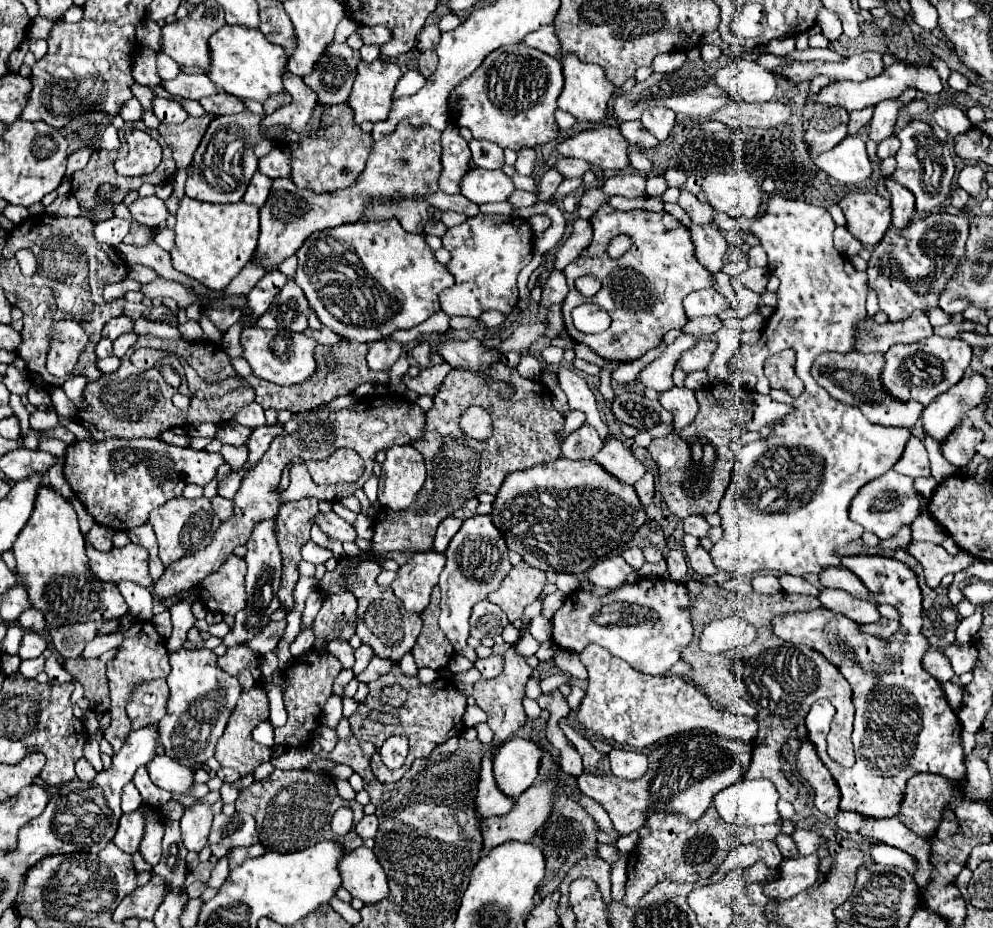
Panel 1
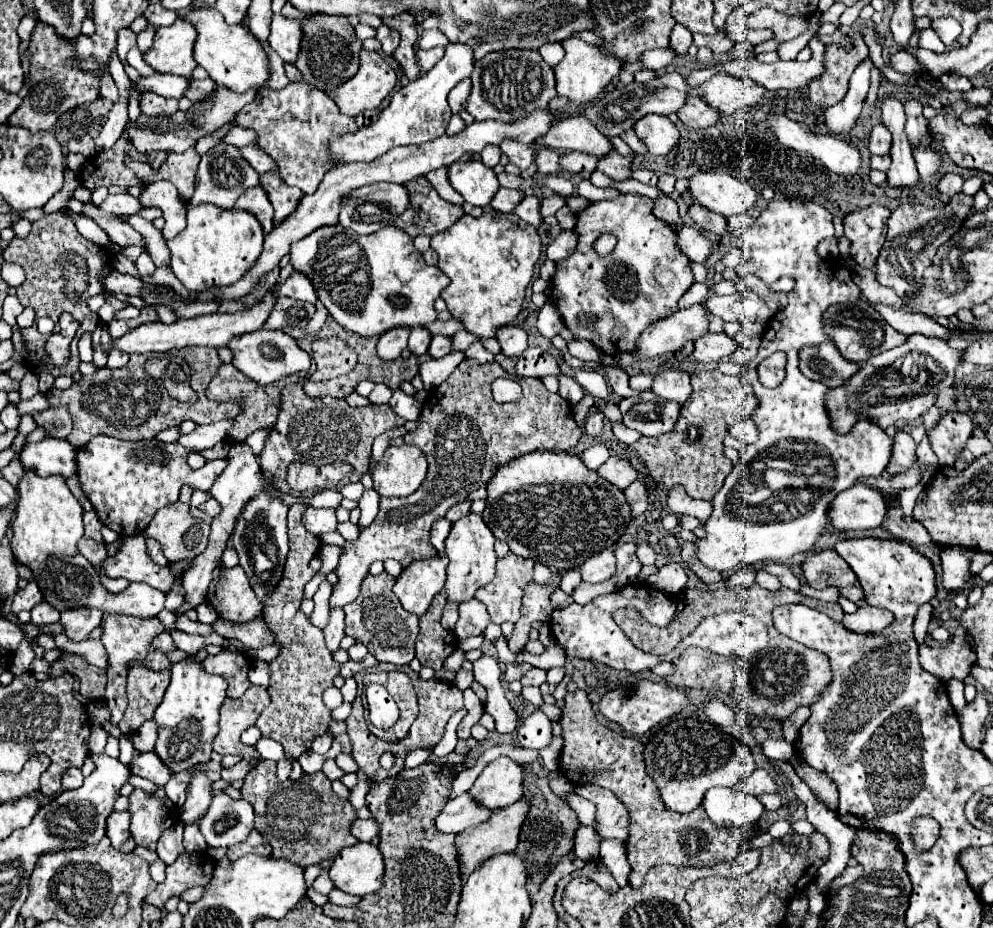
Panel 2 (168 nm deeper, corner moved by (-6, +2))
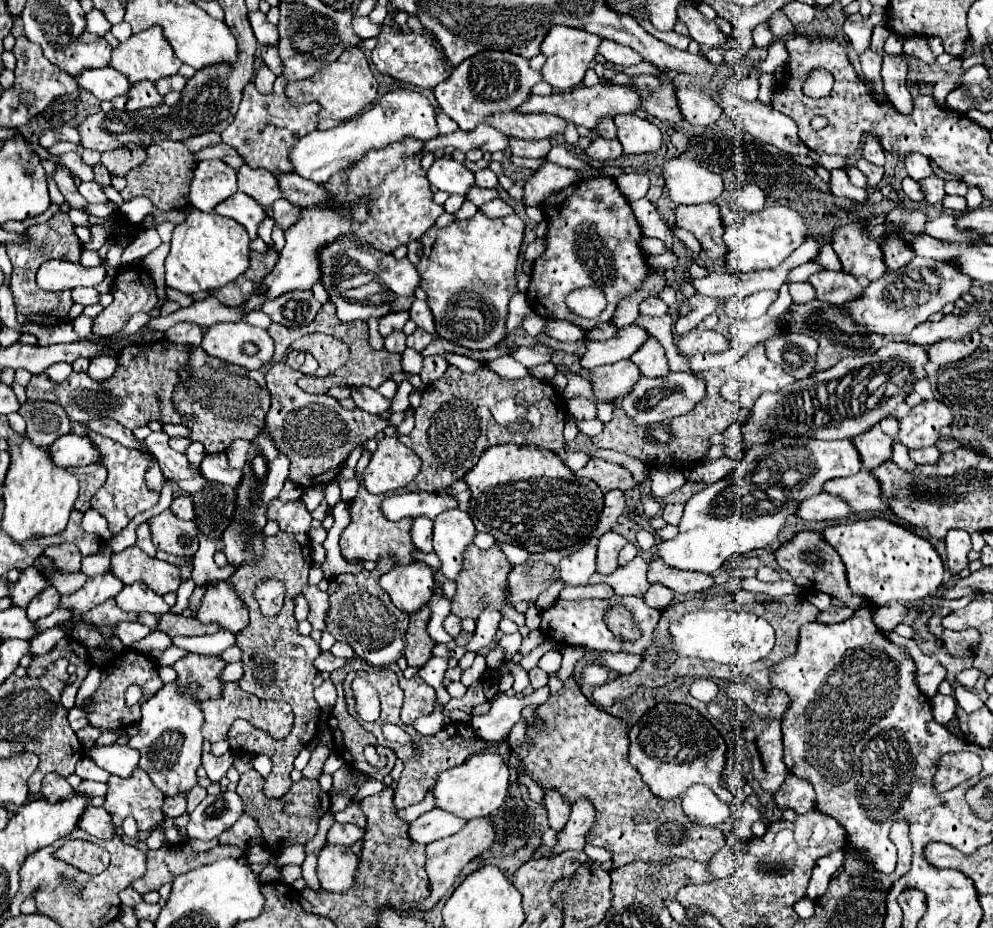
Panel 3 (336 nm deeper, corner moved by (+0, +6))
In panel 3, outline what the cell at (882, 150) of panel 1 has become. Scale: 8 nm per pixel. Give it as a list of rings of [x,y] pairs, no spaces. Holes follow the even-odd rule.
[[[860,158],[858,160],[858,164],[856,164],[864,174],[866,174],[866,178],[868,178],[868,188],[874,188],[880,180],[882,180],[882,174],[884,174],[884,168],[880,168],[880,166],[874,166],[874,164],[870,164],[870,162],[866,162],[864,158]]]

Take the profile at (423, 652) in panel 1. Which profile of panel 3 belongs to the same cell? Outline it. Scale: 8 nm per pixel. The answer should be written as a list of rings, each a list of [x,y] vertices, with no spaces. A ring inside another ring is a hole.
[[[424,604],[420,612],[410,616],[410,626],[406,632],[406,650],[404,650],[408,666],[422,668],[432,656],[432,648],[436,642],[428,636],[428,622],[430,622],[428,604]]]

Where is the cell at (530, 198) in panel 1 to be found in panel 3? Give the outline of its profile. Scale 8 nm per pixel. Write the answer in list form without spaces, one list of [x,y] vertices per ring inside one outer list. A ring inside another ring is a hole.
[[[480,186],[470,188],[470,196],[468,196],[468,200],[472,200],[476,206],[482,206],[494,198],[500,198],[500,192],[496,188],[480,188]]]

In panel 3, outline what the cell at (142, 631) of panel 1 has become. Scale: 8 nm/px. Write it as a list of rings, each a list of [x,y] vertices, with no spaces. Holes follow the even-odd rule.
[[[110,598],[104,604],[100,604],[98,608],[92,608],[90,612],[86,612],[86,618],[82,618],[82,620],[88,622],[88,624],[92,624],[92,626],[108,626],[108,628],[114,628],[122,620],[138,620],[138,614],[134,614],[134,612],[122,612],[116,606],[114,598]]]

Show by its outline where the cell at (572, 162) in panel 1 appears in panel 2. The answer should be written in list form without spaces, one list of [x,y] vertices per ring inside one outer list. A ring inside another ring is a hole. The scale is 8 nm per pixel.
[[[542,148],[536,152],[536,168],[540,174],[558,174],[560,172],[560,164],[558,164],[560,156],[550,150],[550,148]]]

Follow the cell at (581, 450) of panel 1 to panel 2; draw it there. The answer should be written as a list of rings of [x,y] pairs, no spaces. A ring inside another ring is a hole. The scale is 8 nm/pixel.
[[[592,412],[588,418],[586,418],[586,432],[590,436],[600,436],[600,430],[602,430],[602,420],[604,420],[604,414],[602,412]]]

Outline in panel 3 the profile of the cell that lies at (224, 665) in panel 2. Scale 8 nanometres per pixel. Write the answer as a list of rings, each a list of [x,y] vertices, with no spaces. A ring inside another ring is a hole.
[[[188,654],[174,664],[174,670],[178,672],[176,682],[180,686],[186,686],[190,682],[200,684],[198,700],[222,698],[222,690],[224,690],[222,672],[224,672],[224,668],[226,668],[226,662],[222,658],[202,656],[202,654]]]

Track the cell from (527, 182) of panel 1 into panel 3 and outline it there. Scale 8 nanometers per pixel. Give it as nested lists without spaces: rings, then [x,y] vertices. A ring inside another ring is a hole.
[[[490,168],[478,170],[474,176],[476,176],[476,184],[482,188],[496,188],[498,186],[498,176]]]

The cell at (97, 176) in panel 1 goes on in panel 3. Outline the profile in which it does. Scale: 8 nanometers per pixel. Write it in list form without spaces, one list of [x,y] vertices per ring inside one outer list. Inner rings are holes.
[[[118,148],[118,150],[110,150],[110,152],[102,152],[102,164],[108,168],[108,172],[112,176],[126,176],[132,168],[146,162],[146,158],[148,156],[146,156],[144,148],[136,148],[136,150]]]

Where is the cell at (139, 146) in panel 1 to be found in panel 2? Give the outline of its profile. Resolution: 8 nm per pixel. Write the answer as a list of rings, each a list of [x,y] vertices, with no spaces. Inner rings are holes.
[[[190,148],[182,154],[168,152],[166,162],[158,170],[152,170],[150,164],[134,162],[134,160],[130,162],[130,168],[136,172],[142,184],[152,184],[156,180],[170,180],[176,186],[180,200],[190,202],[192,192],[194,192],[198,162],[200,162],[200,156],[196,154],[194,148]]]

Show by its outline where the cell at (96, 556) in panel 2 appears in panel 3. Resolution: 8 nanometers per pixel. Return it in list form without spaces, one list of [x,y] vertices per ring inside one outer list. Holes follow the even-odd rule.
[[[64,542],[64,544],[58,544],[58,546],[48,546],[44,554],[54,558],[56,568],[62,570],[62,572],[78,572],[80,570],[82,554],[70,542]]]

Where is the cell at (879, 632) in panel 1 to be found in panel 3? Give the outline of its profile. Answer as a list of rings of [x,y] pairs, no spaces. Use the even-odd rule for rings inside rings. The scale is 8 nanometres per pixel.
[[[834,604],[830,610],[824,610],[818,614],[818,622],[822,624],[838,624],[838,622],[844,622],[848,618],[852,618],[854,610],[844,606],[844,604]]]

